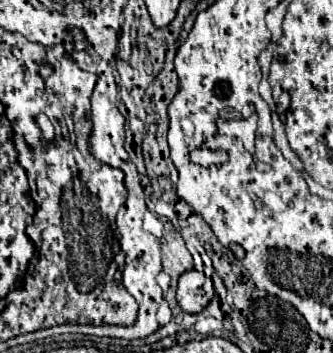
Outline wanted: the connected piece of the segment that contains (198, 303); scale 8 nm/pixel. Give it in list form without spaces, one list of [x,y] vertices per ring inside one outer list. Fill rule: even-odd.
[[[189,270],[181,274],[179,286],[177,286],[177,302],[183,308],[183,312],[197,314],[205,310],[205,306],[211,302],[215,290],[211,278],[207,278],[203,272]]]

